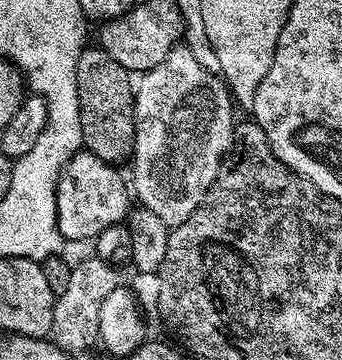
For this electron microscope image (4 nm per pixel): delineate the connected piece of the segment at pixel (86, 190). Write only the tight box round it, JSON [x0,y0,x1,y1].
[56,149,130,241]

